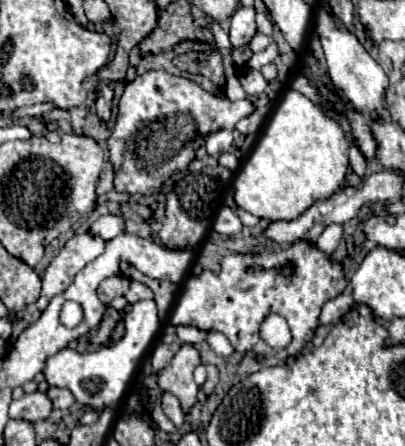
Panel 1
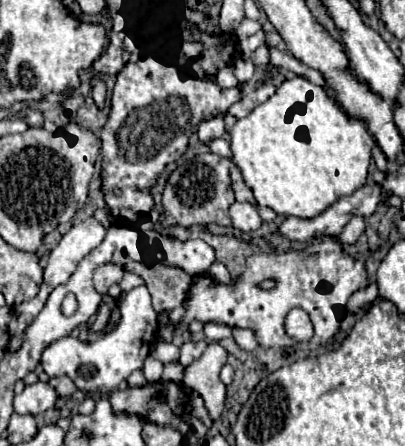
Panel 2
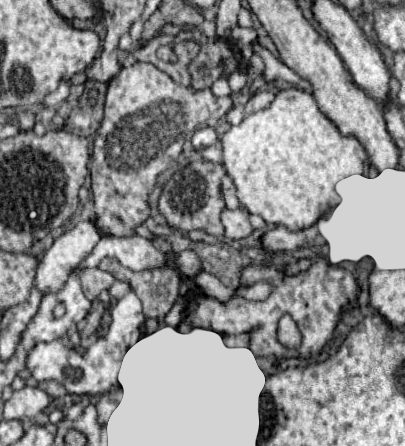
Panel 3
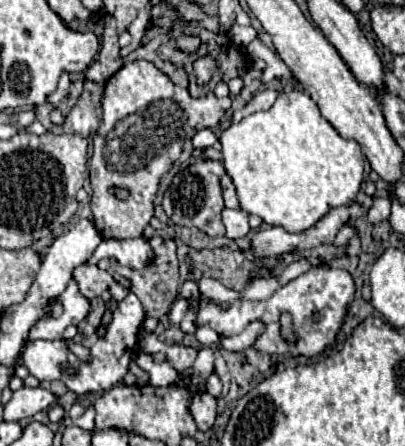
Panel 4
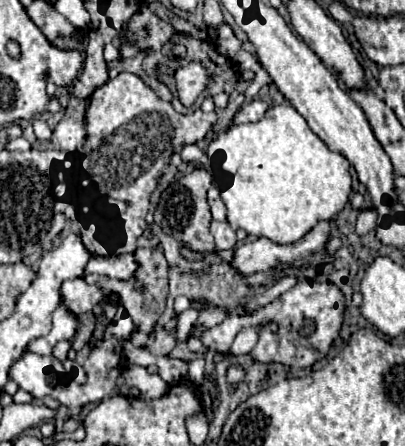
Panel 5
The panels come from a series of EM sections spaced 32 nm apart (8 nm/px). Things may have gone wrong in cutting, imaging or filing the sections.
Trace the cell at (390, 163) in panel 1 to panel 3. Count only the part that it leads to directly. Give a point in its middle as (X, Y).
(404, 129)

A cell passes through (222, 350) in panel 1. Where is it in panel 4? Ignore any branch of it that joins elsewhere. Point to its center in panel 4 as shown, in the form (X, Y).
(237, 344)

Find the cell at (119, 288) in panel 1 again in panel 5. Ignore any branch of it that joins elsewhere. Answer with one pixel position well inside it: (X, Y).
(81, 298)

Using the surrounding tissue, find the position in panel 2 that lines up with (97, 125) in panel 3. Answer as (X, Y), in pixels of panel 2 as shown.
(104, 119)

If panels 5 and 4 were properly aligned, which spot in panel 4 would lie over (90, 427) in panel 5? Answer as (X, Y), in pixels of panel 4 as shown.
(98, 412)

